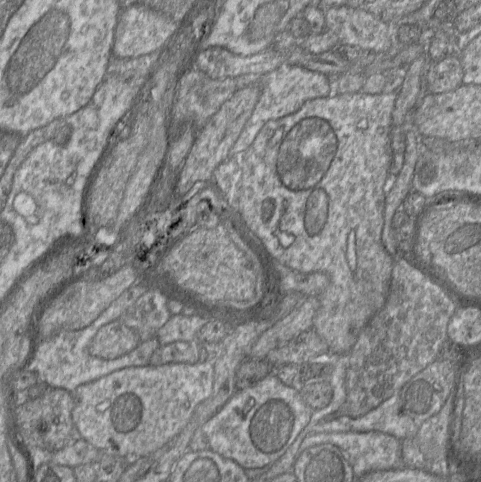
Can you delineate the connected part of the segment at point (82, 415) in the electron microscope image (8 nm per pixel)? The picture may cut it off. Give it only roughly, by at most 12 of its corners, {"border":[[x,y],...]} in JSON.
{"border":[[213,362],[126,367],[79,385],[86,442],[148,456],[212,394]]}

